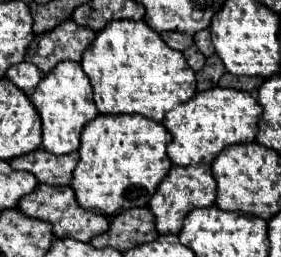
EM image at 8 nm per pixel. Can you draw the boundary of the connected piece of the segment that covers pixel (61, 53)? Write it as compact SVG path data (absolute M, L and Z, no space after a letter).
M71 19L63 21L61 25L57 25L57 29L49 31L47 35L51 35L51 39L55 43L51 57L39 57L33 51L33 47L25 53L25 61L37 65L37 69L41 73L49 73L59 61L81 61L83 51L95 39L95 31L91 31L87 27L79 27Z

